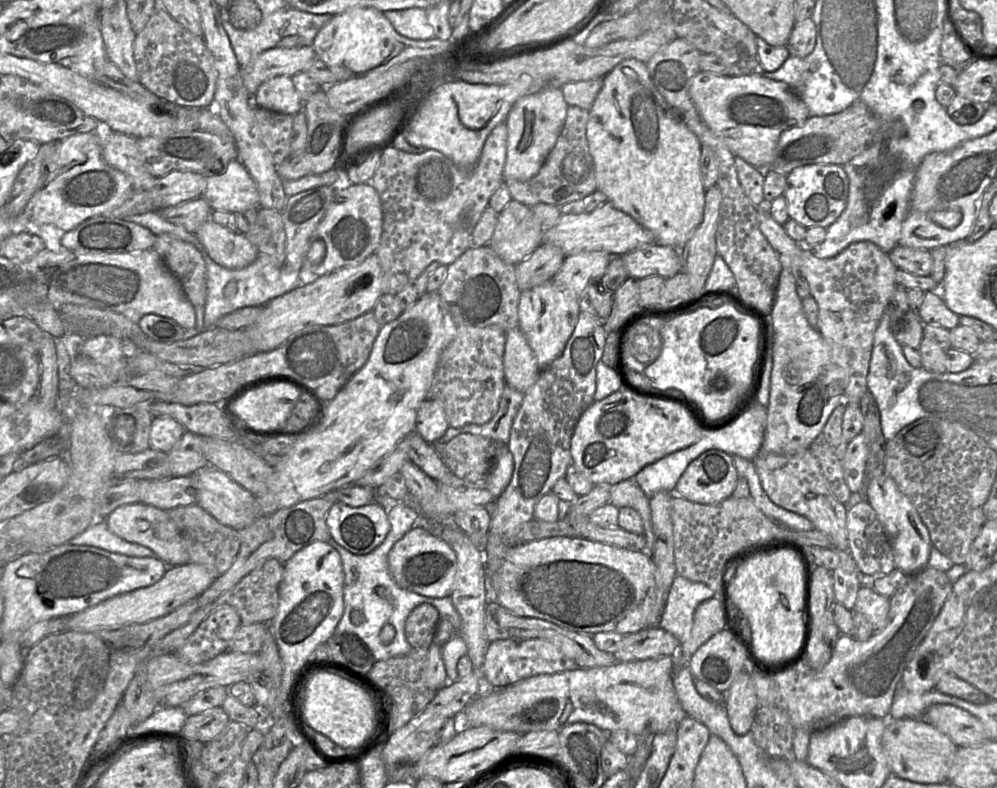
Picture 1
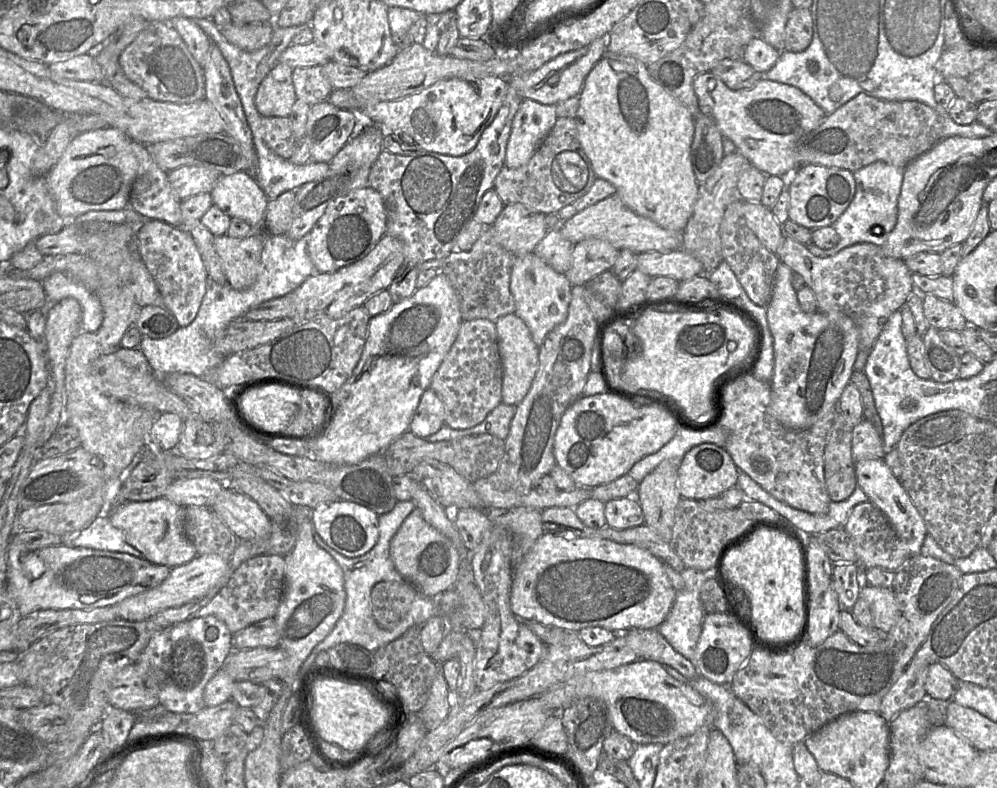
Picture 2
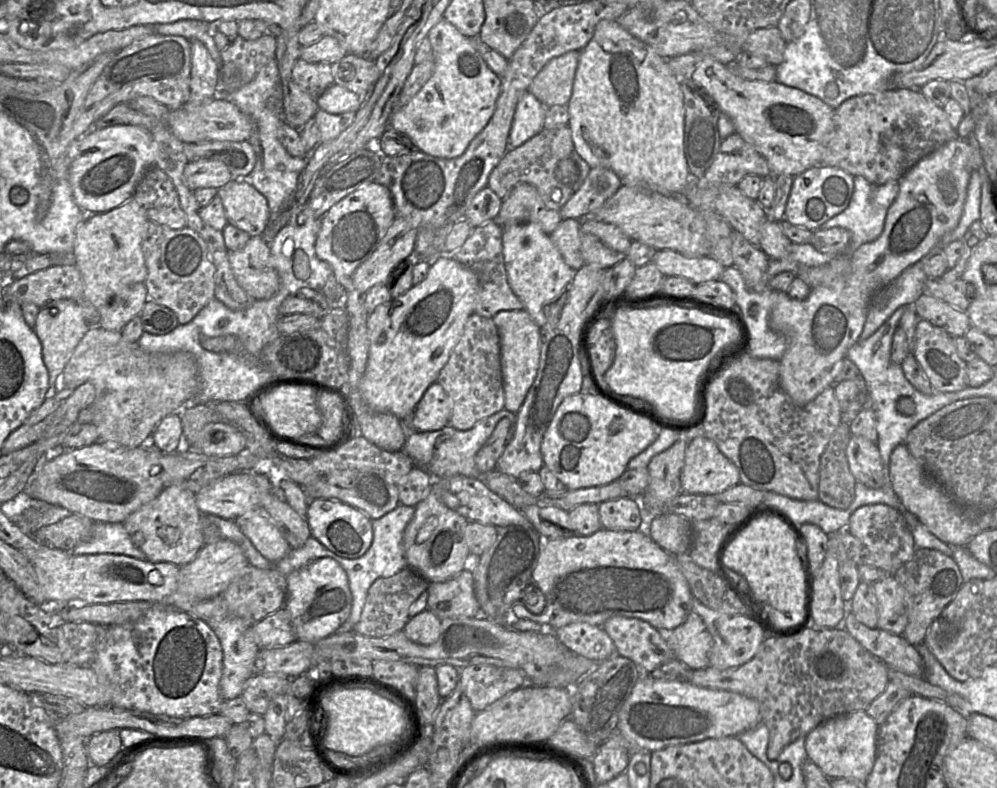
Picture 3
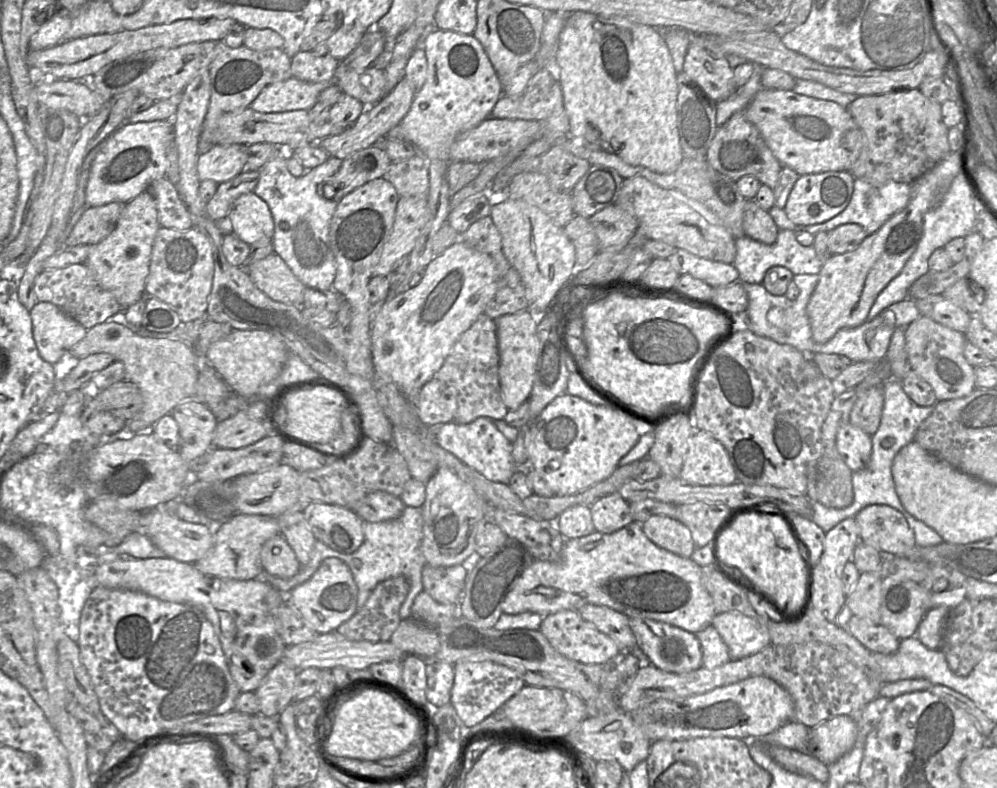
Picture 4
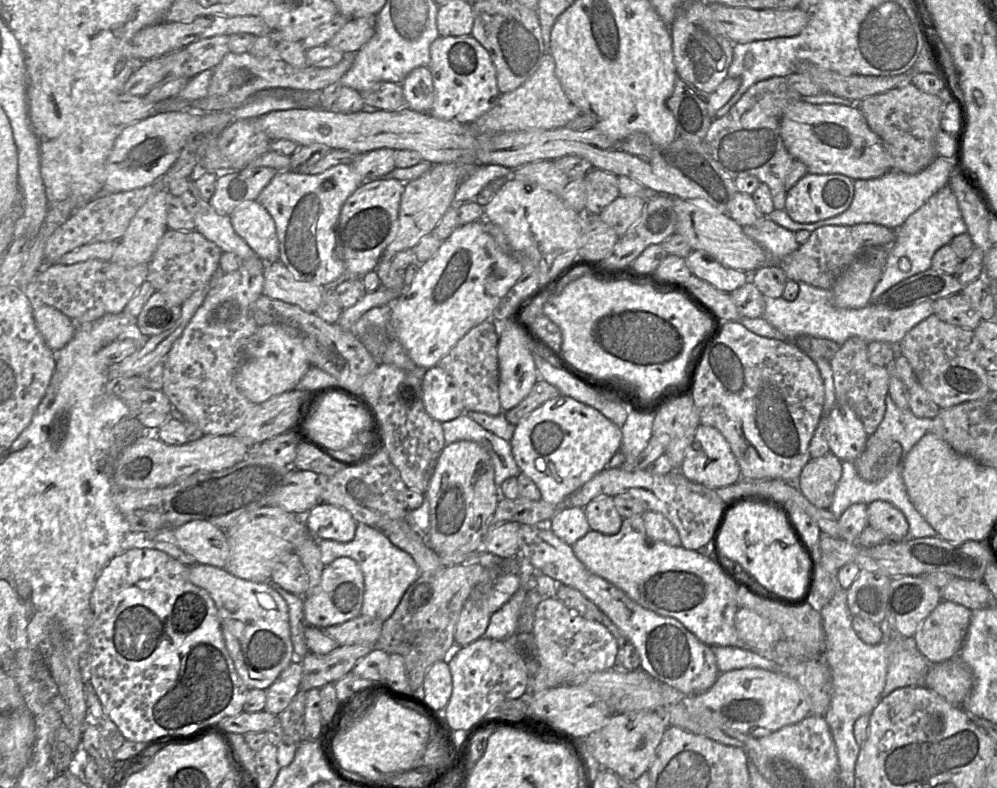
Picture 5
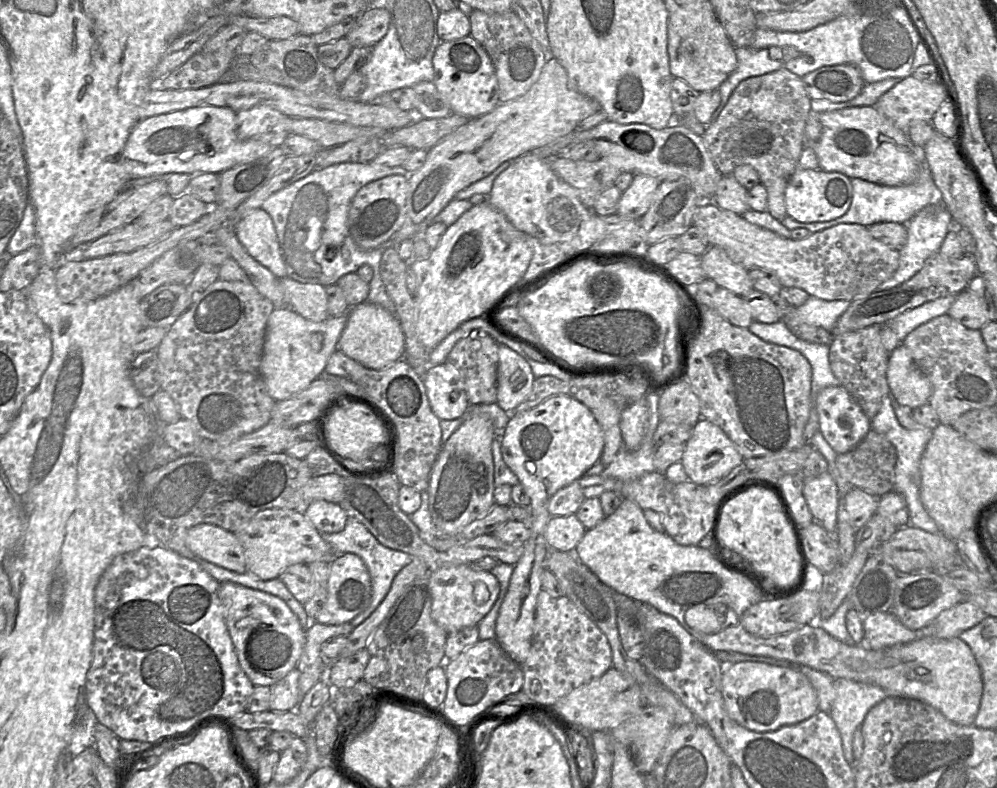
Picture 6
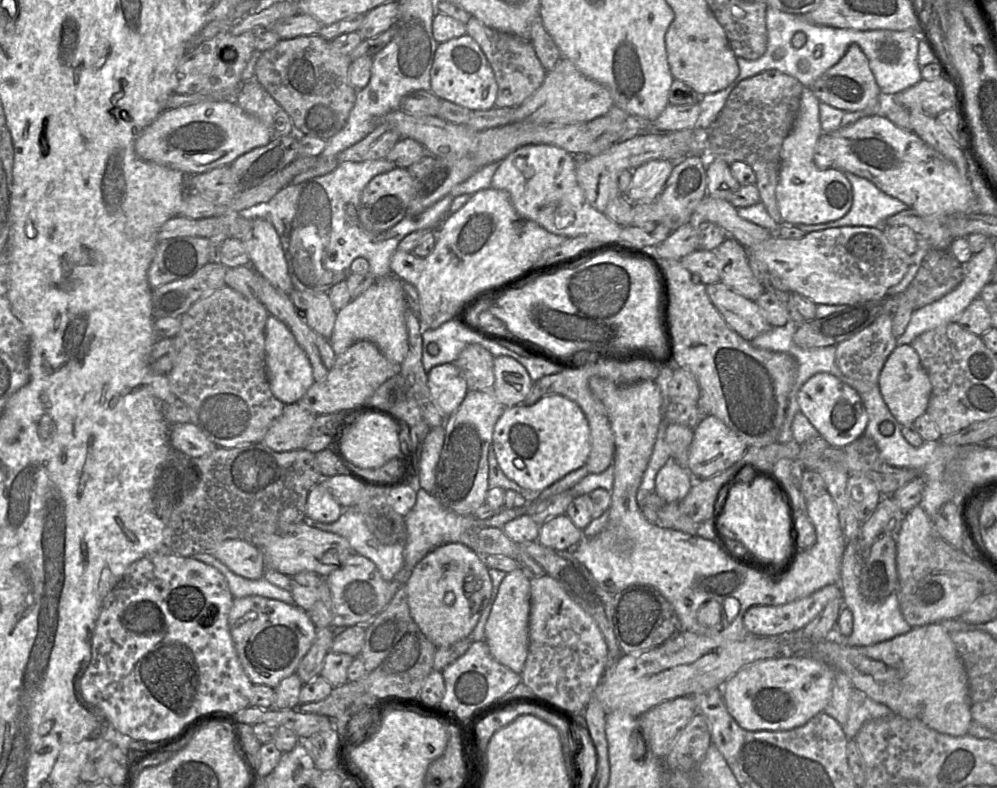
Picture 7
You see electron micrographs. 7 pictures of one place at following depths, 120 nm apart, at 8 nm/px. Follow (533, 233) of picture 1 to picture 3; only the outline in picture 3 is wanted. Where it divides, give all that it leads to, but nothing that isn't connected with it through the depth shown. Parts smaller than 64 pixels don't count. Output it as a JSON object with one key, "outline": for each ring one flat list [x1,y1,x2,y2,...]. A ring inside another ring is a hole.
{"outline":[[527,183,516,185,502,200,495,221,498,225,535,223,548,235,554,232,563,218,558,210,548,208,536,188]]}

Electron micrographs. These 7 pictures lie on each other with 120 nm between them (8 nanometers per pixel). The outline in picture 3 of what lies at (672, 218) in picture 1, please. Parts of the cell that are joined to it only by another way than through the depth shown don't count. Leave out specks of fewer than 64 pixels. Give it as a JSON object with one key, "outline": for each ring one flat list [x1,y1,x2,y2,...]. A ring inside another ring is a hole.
{"outline":[[602,20,594,31,589,43,580,51,578,65,573,82,571,98,567,104,571,136,576,152,591,168,606,168,613,171,622,181,623,185,651,190,664,196,677,196,689,185,692,178,684,154,684,117,683,94,680,83,671,72,667,60,657,54,648,44,635,38,621,27,617,20]]}

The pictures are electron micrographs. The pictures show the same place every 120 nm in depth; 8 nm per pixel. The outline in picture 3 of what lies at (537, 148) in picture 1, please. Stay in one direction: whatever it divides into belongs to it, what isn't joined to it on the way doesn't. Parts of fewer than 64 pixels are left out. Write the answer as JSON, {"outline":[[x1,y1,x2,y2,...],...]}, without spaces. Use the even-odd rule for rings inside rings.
{"outline":[[526,91,515,110,508,137,508,149,517,148,539,134,544,129,546,111,547,108,534,95]]}

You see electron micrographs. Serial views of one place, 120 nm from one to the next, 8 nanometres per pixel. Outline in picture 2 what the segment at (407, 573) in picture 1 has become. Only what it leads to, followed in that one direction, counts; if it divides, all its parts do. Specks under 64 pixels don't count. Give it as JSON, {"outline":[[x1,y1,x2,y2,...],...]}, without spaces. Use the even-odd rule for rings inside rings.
{"outline":[[418,509,404,520,390,542,390,556,404,581,412,584,420,594,437,598,453,587,459,577,460,555,450,540,430,526]]}

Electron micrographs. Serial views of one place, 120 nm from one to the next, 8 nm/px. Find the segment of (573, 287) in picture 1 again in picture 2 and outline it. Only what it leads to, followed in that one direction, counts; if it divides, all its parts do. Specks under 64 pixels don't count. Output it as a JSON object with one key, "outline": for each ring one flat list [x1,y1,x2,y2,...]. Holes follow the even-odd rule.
{"outline":[[590,238,573,246,572,265,566,273,572,285,586,285,597,275,611,270,619,250,606,240]]}

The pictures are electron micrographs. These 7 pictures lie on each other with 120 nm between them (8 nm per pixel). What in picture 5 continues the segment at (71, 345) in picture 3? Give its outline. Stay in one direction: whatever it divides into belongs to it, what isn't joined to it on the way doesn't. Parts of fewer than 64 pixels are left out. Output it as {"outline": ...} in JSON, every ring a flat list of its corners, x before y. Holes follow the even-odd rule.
{"outline":[[43,305,34,310,34,319,46,345,59,351,73,338,77,325,58,309]]}

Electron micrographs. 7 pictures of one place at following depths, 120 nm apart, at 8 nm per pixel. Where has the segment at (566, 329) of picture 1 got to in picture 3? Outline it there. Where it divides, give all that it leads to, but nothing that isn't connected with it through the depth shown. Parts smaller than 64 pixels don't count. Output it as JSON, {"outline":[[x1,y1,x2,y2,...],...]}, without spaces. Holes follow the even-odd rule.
{"outline":[[535,223,504,226,502,245,508,284,531,318,542,327,546,323,545,307,563,294,572,281,575,271,565,263,549,235]]}

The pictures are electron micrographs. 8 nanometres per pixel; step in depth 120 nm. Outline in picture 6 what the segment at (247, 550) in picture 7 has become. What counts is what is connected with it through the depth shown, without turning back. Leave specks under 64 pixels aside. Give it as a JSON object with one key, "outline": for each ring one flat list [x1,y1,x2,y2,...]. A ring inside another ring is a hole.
{"outline":[[211,524,192,527,186,537,186,546,199,558,243,574,247,572,244,549,234,533]]}

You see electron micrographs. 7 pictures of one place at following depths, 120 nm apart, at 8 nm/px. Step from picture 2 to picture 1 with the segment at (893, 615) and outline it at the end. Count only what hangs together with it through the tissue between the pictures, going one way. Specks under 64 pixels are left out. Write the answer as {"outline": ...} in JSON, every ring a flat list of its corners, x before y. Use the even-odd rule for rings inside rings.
{"outline":[[863,584,858,590,853,610,859,611,870,621,874,632,881,631,888,621,890,598,876,592,869,584]]}

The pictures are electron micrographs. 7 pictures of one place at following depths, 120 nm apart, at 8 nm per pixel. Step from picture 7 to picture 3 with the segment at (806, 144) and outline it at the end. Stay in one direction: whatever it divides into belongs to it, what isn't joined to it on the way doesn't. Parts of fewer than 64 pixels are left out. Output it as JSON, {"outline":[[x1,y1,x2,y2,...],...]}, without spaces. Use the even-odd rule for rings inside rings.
{"outline":[[824,165,812,167,793,178,784,219,794,226,815,231,848,207,853,192,854,176,848,172]]}

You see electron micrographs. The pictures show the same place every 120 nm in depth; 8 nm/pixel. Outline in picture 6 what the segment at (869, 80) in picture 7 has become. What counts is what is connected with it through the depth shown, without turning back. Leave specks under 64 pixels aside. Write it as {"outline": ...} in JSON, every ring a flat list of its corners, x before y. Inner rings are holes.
{"outline":[[851,64,822,67,806,74,801,79,811,100,827,99,837,103,854,99,866,84,859,69]]}

